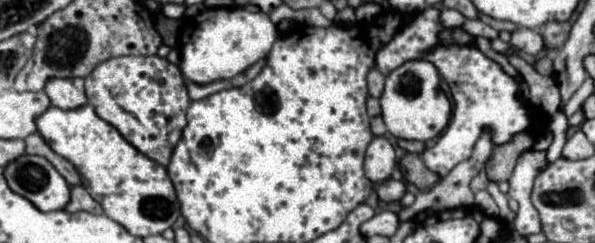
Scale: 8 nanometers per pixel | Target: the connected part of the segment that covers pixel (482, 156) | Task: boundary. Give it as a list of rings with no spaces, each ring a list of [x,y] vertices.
[[[485,128],[485,130],[481,132],[479,140],[477,140],[475,146],[473,146],[473,154],[471,154],[467,160],[463,160],[461,164],[457,164],[457,166],[455,166],[445,178],[441,178],[433,188],[421,192],[409,208],[401,208],[401,210],[397,212],[399,220],[401,220],[401,222],[413,220],[415,214],[419,214],[419,212],[423,212],[423,210],[429,210],[429,208],[431,208],[431,210],[449,210],[449,208],[467,208],[467,206],[473,206],[475,200],[473,200],[473,192],[469,190],[469,182],[471,182],[473,176],[483,168],[483,164],[485,164],[487,158],[491,156],[491,152],[493,152],[491,128]]]

